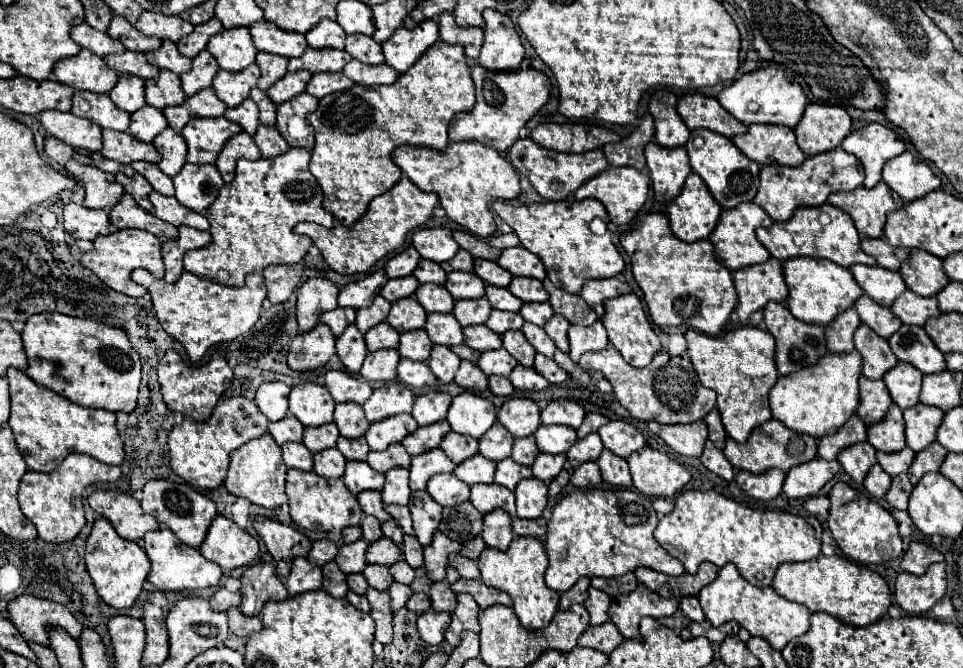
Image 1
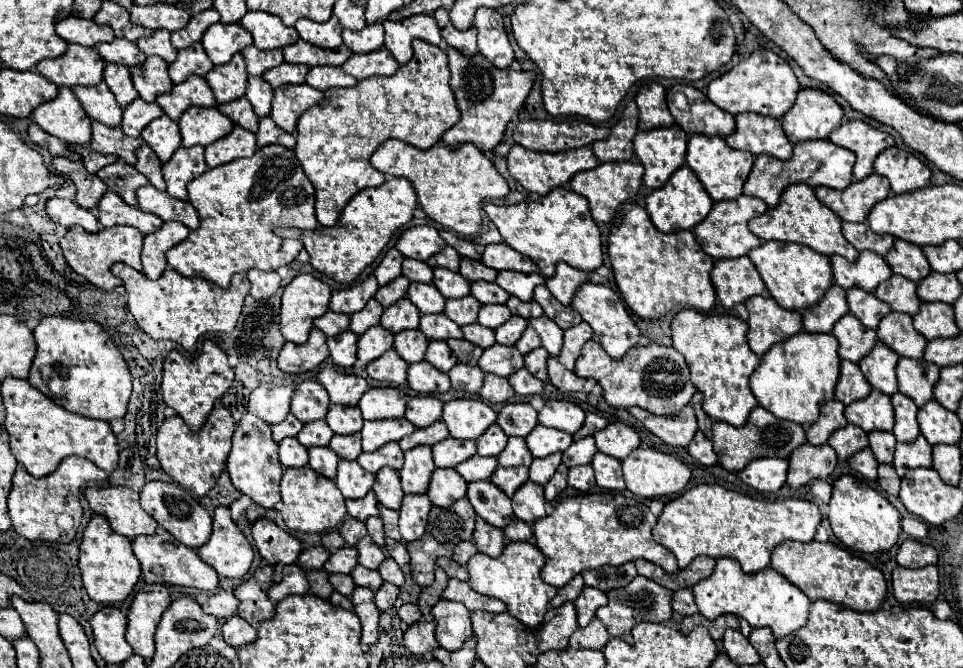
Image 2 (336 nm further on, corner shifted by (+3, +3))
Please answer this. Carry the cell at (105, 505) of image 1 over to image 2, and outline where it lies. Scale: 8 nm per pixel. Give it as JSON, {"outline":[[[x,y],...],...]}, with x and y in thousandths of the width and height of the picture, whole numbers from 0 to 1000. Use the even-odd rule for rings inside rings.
{"outline":[[[110,728],[110,731],[89,731],[87,746],[93,760],[110,772],[116,793],[131,805],[141,805],[147,799],[160,799],[164,781],[152,769],[145,757],[143,737],[129,728]]]}

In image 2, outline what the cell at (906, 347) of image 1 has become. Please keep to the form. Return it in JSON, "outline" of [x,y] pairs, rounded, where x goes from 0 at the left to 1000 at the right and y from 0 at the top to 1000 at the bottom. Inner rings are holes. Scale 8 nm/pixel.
{"outline":[[[924,467],[916,476],[916,485],[910,494],[912,509],[920,515],[924,524],[928,524],[933,533],[941,536],[957,536],[962,509],[957,500],[953,500],[947,488],[947,473],[937,467]]]}

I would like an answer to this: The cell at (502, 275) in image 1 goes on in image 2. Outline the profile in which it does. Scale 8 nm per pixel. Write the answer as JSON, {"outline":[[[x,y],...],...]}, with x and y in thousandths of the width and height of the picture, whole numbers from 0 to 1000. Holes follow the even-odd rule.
{"outline":[[[480,386],[478,392],[478,410],[488,419],[488,422],[494,422],[494,419],[505,419],[505,422],[513,422],[517,407],[513,401],[507,401],[505,395],[496,392],[496,389],[488,389],[488,386]]]}

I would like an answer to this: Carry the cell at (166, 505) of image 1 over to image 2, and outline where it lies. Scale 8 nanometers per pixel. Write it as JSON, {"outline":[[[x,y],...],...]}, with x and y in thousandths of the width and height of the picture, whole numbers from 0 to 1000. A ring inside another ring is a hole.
{"outline":[[[154,722],[145,737],[145,754],[170,793],[174,793],[177,799],[181,799],[183,808],[201,823],[214,814],[220,799],[218,769],[199,746],[195,734],[191,734],[181,722]]]}

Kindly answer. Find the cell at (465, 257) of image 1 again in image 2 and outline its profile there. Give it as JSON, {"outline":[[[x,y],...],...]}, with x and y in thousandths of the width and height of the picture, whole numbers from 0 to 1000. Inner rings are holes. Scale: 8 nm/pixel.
{"outline":[[[463,368],[459,377],[447,383],[447,386],[442,389],[442,395],[449,398],[449,401],[459,398],[459,401],[465,401],[465,404],[469,404],[469,407],[476,407],[476,398],[478,398],[478,380],[476,380],[469,368]]]}

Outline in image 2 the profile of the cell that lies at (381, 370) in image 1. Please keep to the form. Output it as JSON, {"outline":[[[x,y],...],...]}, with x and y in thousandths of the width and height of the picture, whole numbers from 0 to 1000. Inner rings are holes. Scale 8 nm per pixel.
{"outline":[[[403,524],[395,536],[384,542],[380,548],[380,557],[382,557],[384,566],[388,566],[393,572],[417,578],[422,572],[422,551],[424,551],[424,545],[413,533],[413,527]]]}

